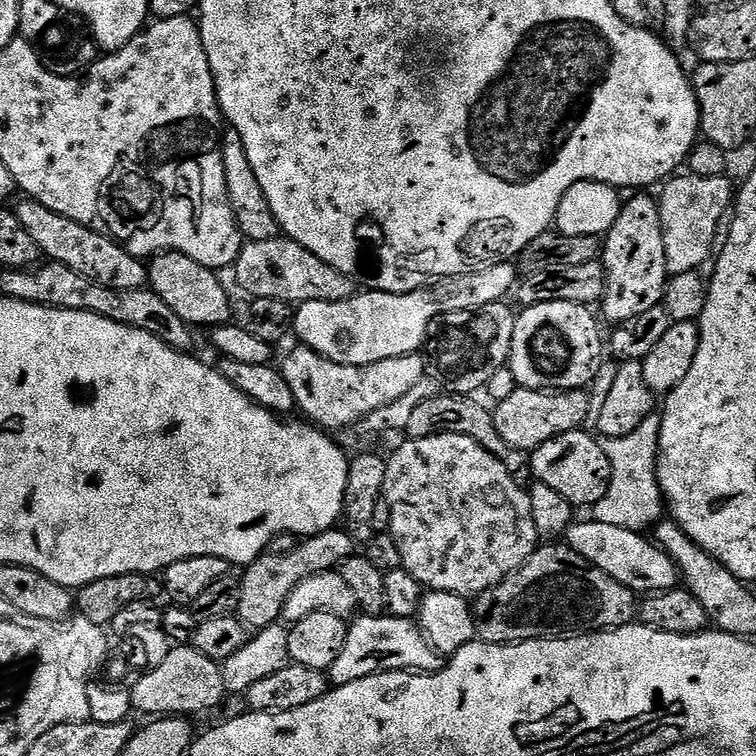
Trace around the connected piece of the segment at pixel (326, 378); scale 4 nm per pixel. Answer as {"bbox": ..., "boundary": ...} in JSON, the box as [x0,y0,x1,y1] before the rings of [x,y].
{"bbox":[280,345,424,432],"boundary":[[[297,345],[284,360],[280,362],[280,369],[290,392],[294,394],[297,409],[303,411],[309,421],[318,425],[321,429],[335,432],[338,428],[344,428],[350,424],[355,425],[372,412],[392,404],[402,397],[407,391],[412,390],[424,375],[424,357],[421,353],[402,355],[398,358],[383,359],[382,362],[371,363],[370,366],[352,367],[336,362],[330,362],[326,357]]]}

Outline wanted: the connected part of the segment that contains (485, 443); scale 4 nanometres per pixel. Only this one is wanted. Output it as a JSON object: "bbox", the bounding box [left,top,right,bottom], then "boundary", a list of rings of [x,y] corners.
{"bbox":[403,394,529,485],"boundary":[[[441,394],[431,396],[426,402],[414,406],[414,414],[410,414],[410,420],[406,422],[403,431],[406,433],[407,439],[410,440],[430,438],[437,432],[453,432],[462,434],[466,438],[474,438],[474,442],[478,442],[483,448],[490,450],[490,454],[494,454],[494,458],[498,458],[498,462],[502,462],[502,466],[506,466],[506,470],[519,484],[527,485],[529,483],[529,457],[514,446],[510,446],[510,442],[506,442],[506,438],[502,438],[502,434],[498,434],[498,426],[494,426],[492,412],[489,409],[484,409],[471,395]]]}

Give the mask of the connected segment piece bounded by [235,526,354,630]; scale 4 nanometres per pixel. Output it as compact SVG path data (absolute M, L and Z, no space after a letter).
M343 527L328 528L317 536L301 539L290 552L274 554L268 552L243 569L244 576L239 577L240 597L235 615L245 628L259 630L277 623L284 615L286 598L306 578L314 574L331 572L339 569L340 563L354 554L352 535Z

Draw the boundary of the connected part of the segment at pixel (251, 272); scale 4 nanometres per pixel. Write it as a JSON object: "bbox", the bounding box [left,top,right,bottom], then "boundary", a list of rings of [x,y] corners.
{"bbox":[235,235,358,306],"boundary":[[[283,235],[266,242],[247,241],[236,259],[235,272],[241,290],[249,292],[249,297],[278,298],[293,306],[306,302],[342,302],[358,291],[353,277],[342,274],[342,270],[334,270],[330,262],[322,262],[318,254],[310,254],[310,250]]]}

